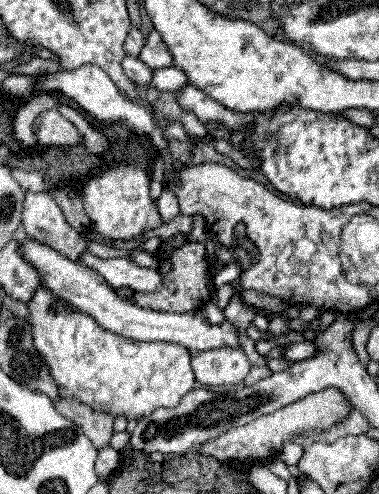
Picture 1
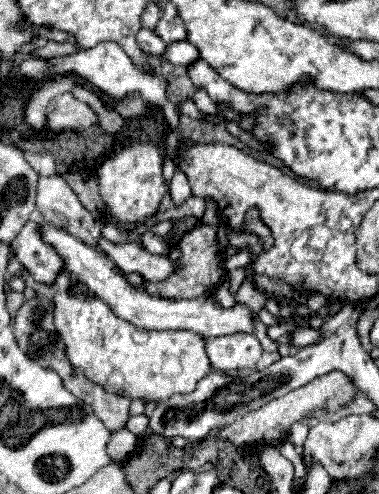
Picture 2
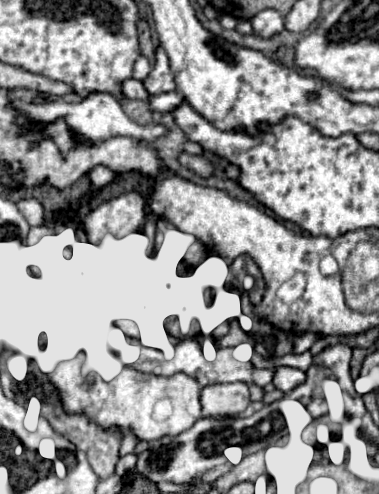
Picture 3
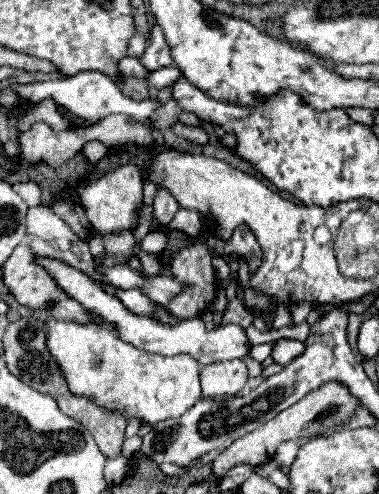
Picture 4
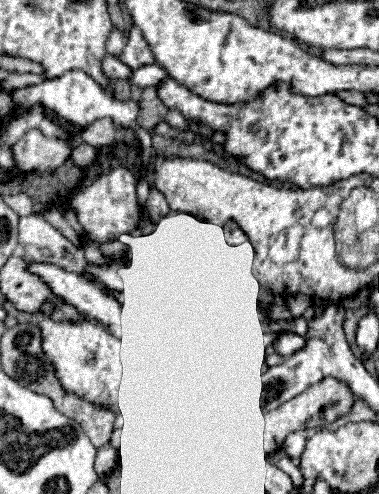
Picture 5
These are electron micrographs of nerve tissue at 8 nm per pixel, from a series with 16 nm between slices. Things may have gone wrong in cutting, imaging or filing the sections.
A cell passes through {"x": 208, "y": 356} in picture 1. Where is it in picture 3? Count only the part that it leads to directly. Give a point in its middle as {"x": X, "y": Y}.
{"x": 222, "y": 400}

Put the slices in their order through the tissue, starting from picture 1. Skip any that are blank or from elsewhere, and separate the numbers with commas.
1, 2, 5, 4, 3

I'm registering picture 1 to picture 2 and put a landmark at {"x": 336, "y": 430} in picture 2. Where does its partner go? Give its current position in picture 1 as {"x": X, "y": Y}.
{"x": 333, "y": 451}

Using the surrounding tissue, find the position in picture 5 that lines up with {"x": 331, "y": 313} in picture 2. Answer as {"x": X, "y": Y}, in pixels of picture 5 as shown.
{"x": 315, "y": 316}

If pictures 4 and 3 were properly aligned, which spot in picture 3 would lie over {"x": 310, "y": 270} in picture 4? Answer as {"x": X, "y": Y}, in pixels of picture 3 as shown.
{"x": 315, "y": 301}

